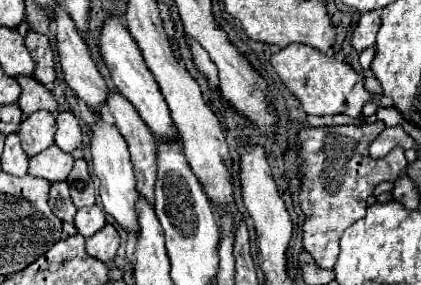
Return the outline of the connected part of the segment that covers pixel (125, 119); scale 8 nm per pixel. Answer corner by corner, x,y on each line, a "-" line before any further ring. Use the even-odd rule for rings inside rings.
112,93
108,97
108,109
114,115
116,127
126,137
134,175
138,183
138,191
142,197
154,205
154,185
156,185
156,139
140,119
132,103
120,93

